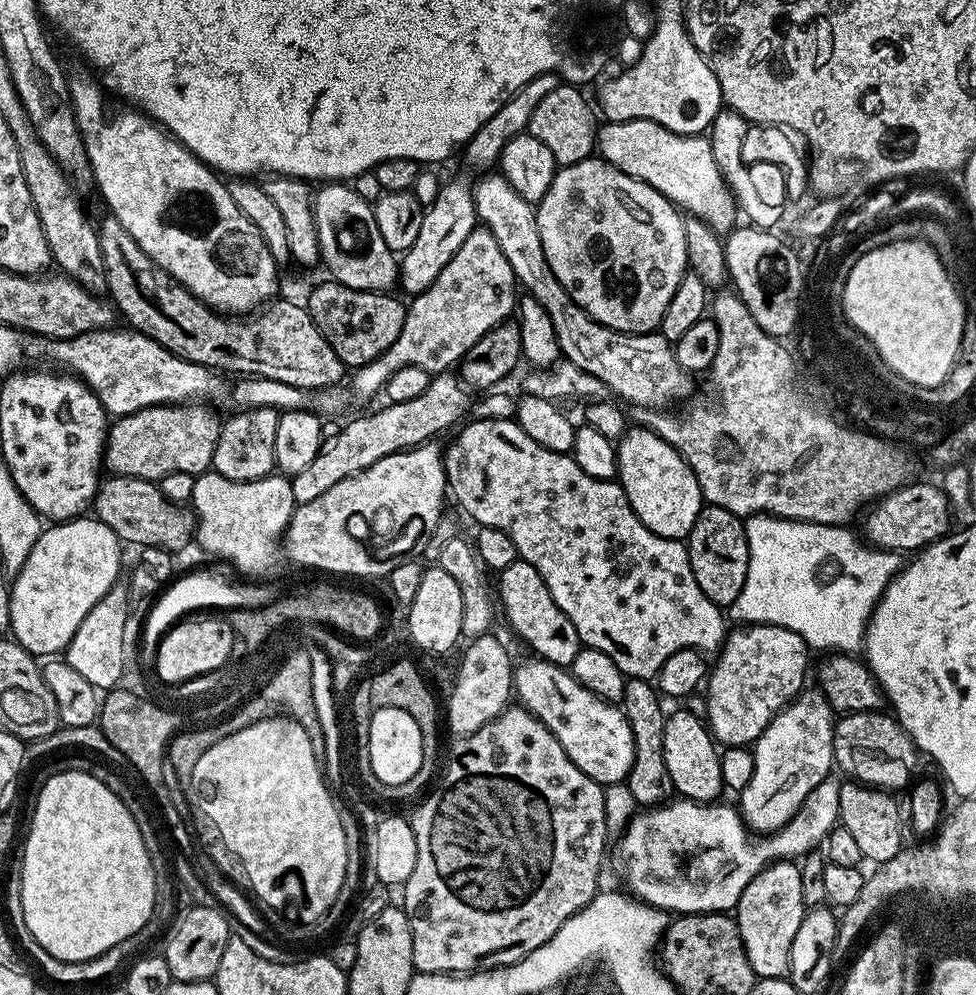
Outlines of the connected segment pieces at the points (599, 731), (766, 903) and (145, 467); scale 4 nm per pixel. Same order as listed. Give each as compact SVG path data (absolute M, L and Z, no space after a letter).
M531 658L525 664L517 663L514 668L514 696L530 714L538 717L544 725L562 742L562 750L586 774L586 778L594 778L602 786L610 784L623 784L628 779L630 768L634 766L634 734L630 734L630 722L624 717L623 707L617 706L613 701L604 700L594 694L586 686L577 682L575 676L567 667L552 664L548 660Z
M778 860L768 865L742 890L742 898L735 906L734 919L740 927L740 937L746 950L746 958L757 977L787 977L790 962L790 946L798 926L802 926L806 909L802 898L800 864L790 860Z
M193 402L190 404L159 404L158 406L150 406L149 408L138 410L129 416L119 417L119 419L109 427L108 438L104 445L104 464L106 465L107 471L118 476L137 476L143 480L150 480L153 482L159 482L166 474L178 474L179 472L182 474L190 474L195 477L201 476L201 474L211 469L212 459L214 458L214 446L220 437L222 420L221 417L218 418L215 414L217 415L209 405L203 402Z

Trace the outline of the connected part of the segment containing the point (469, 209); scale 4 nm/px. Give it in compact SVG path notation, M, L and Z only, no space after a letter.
M452 180L441 183L438 198L430 207L425 208L422 227L418 229L418 238L414 238L414 246L410 246L399 257L399 287L405 288L408 294L424 292L442 274L446 262L458 254L458 246L466 242L466 238L478 227L476 207L472 197L473 185L464 180Z

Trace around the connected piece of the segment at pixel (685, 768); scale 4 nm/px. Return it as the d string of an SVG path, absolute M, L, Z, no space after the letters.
M687 710L671 713L666 722L664 749L666 750L666 770L670 770L673 789L683 799L712 802L719 797L716 796L719 792L725 791L718 744L701 717Z

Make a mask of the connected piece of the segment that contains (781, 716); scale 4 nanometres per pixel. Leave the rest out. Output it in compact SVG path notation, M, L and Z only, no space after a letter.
M801 691L791 704L785 704L775 718L762 730L762 734L754 742L751 749L754 758L754 774L750 774L750 782L738 794L738 811L744 823L756 834L771 834L781 828L802 806L806 794L818 786L818 782L829 779L834 768L832 743L834 742L834 713L828 704L828 697L823 691Z

